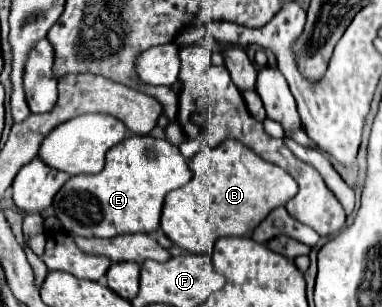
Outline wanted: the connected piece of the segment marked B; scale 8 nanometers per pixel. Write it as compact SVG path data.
M225 141L219 147L203 147L199 153L193 155L189 161L191 167L191 181L181 189L167 193L163 215L161 215L161 229L163 233L181 249L189 253L213 253L213 245L221 237L247 237L253 229L269 215L271 209L285 205L297 193L295 179L283 171L281 167L261 159L251 149L241 145L239 141Z

